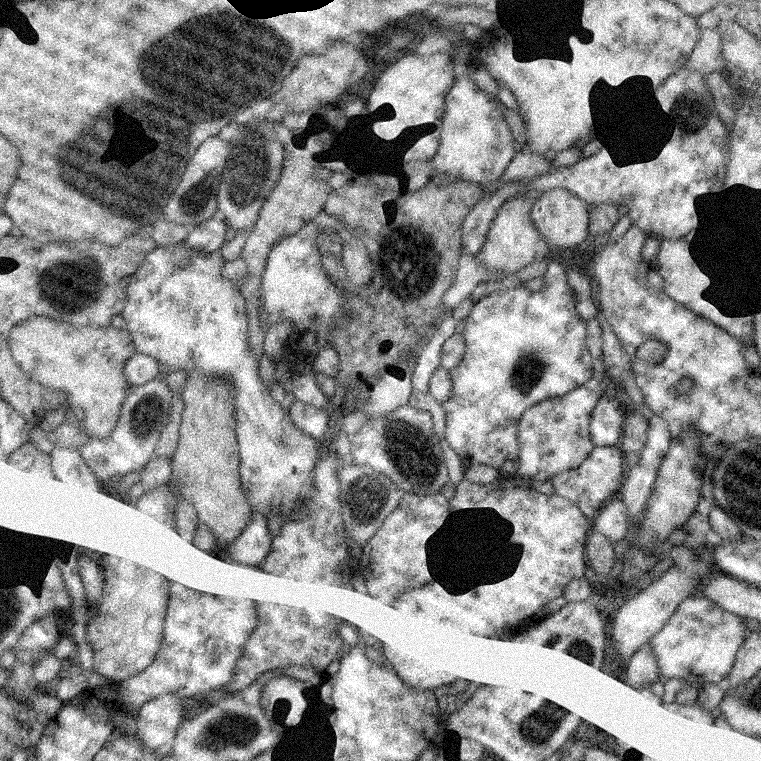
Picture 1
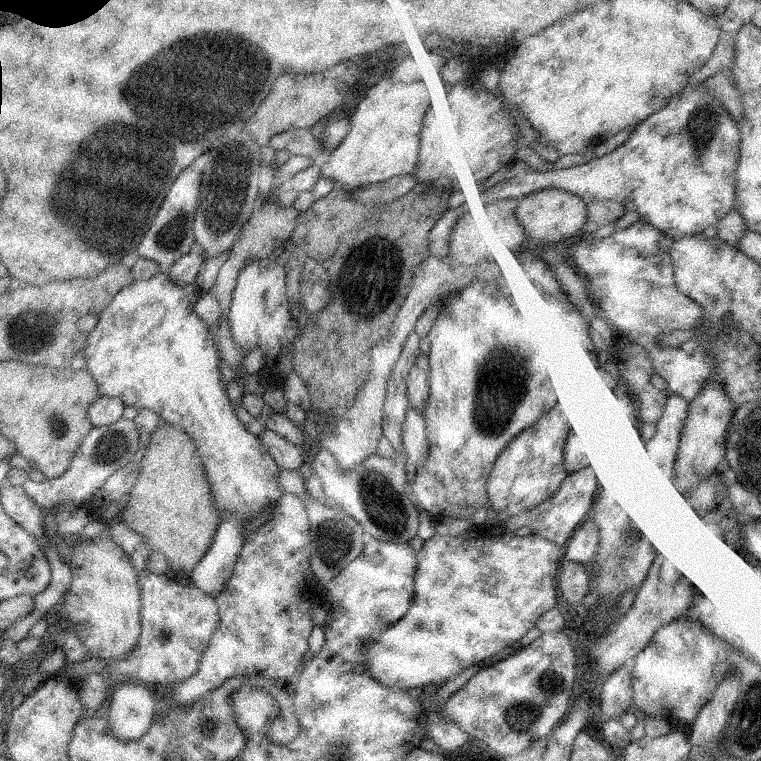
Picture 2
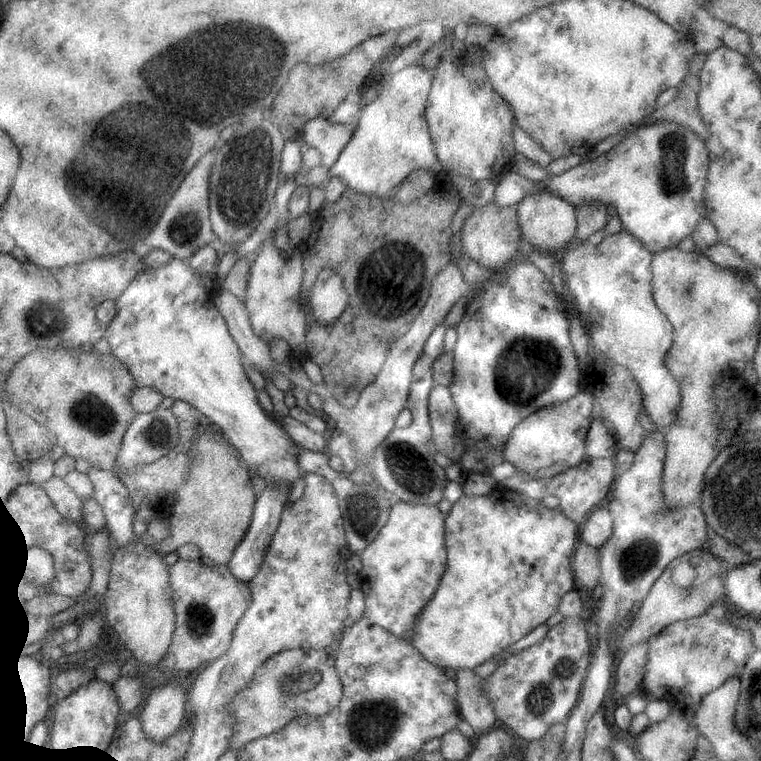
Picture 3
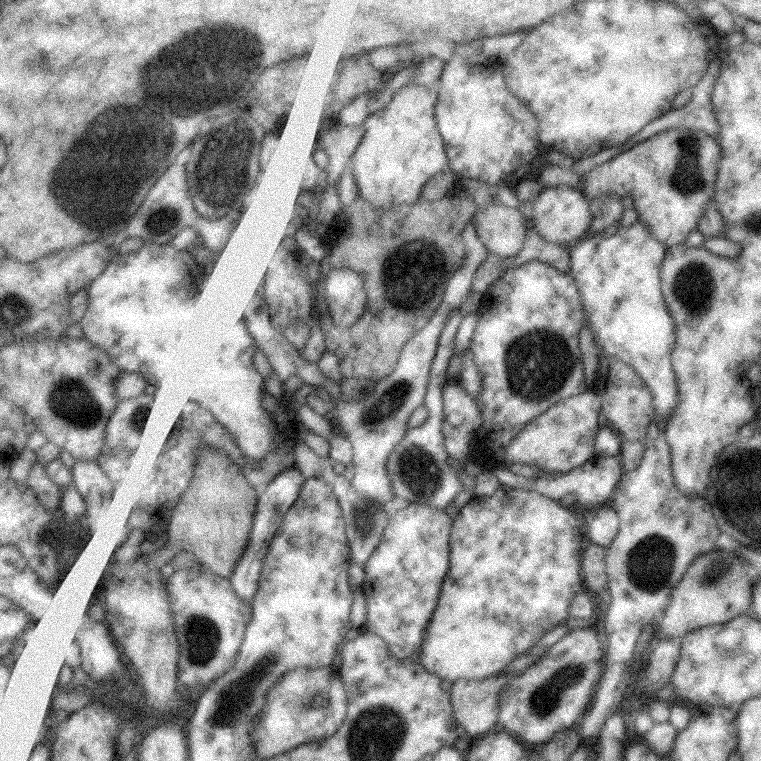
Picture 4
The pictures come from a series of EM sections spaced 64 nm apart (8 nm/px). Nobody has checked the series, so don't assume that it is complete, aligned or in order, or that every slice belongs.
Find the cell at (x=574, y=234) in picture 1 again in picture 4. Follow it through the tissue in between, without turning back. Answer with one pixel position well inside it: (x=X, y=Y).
(x=562, y=216)

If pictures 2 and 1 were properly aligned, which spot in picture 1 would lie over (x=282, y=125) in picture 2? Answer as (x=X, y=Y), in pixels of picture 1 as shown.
(x=299, y=106)

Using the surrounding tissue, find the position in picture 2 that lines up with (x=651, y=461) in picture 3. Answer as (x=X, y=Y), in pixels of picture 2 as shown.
(x=672, y=423)

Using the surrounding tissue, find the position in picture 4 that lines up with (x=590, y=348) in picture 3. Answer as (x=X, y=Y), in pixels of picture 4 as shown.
(x=598, y=346)

